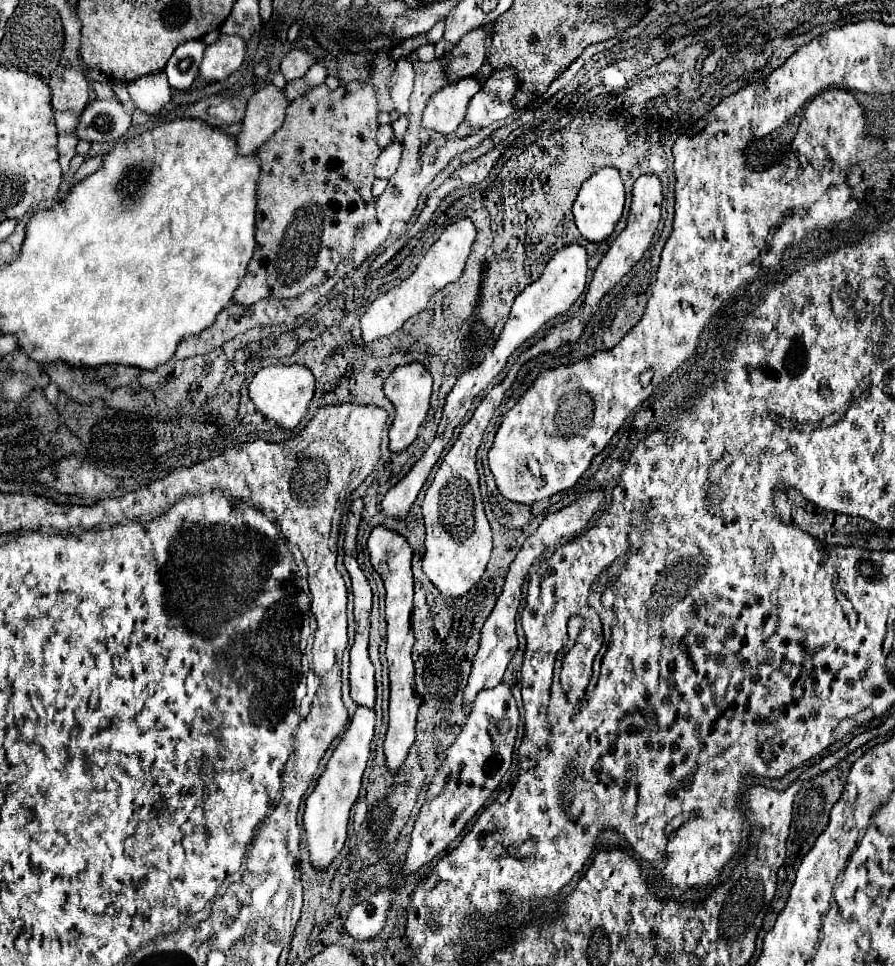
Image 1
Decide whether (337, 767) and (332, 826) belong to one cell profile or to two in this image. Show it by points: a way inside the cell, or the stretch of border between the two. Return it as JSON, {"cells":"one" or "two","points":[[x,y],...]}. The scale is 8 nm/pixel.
{"cells":"one","points":[[331,797]]}

